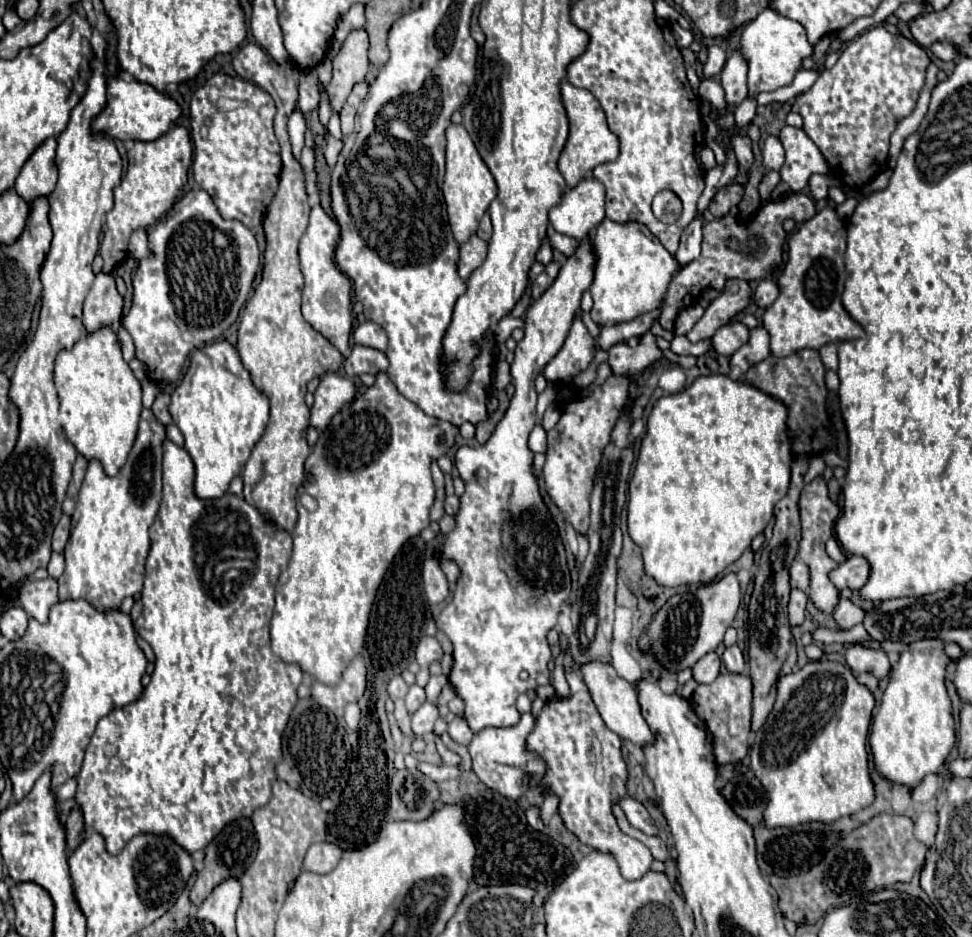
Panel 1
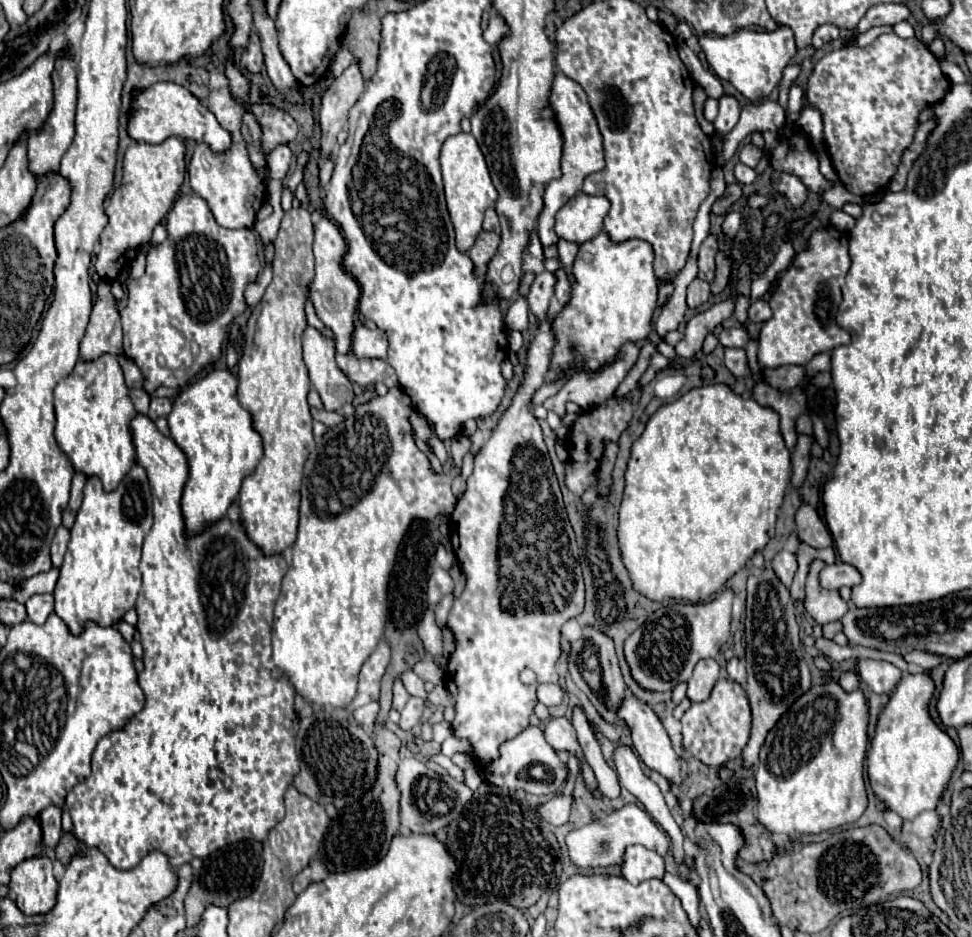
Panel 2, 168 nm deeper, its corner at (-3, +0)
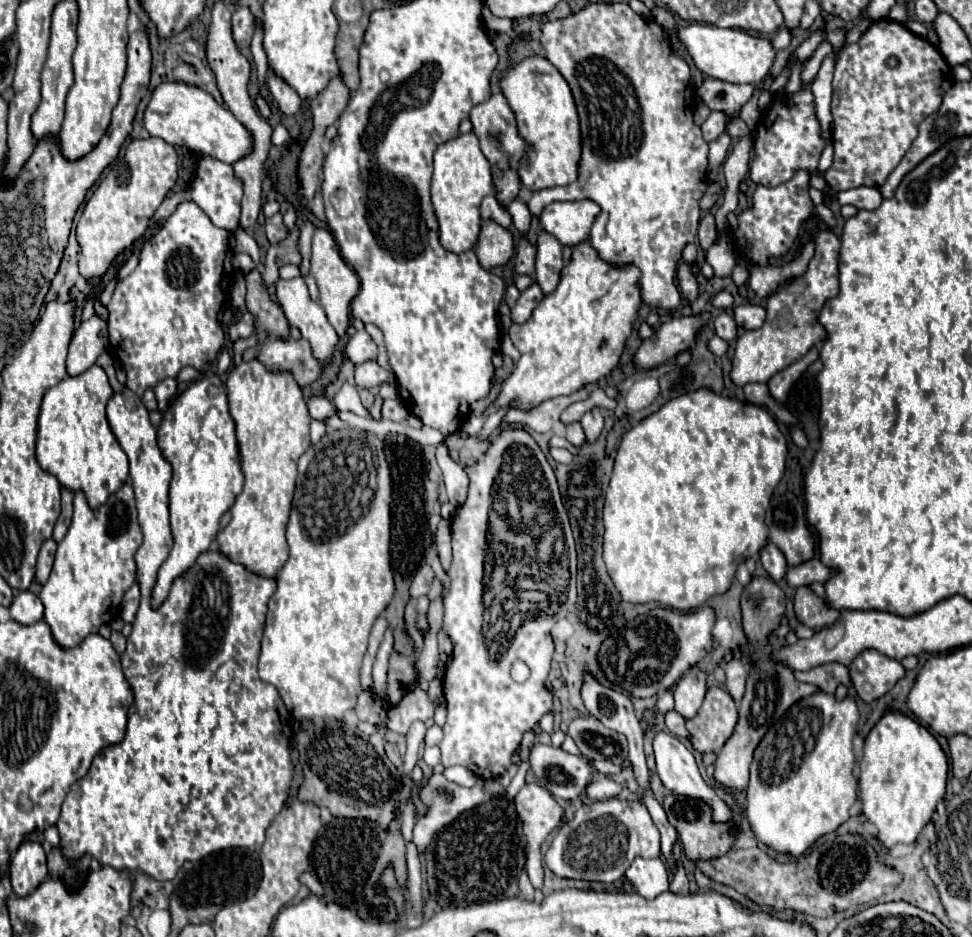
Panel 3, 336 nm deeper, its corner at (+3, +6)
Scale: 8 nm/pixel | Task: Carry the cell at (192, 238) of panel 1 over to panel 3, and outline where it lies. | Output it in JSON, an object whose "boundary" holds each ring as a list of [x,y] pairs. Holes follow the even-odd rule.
{"boundary":[[[183,200],[165,226],[143,246],[139,266],[133,270],[133,274],[123,278],[123,282],[115,288],[111,304],[107,306],[111,344],[109,354],[123,364],[127,372],[125,386],[129,390],[133,390],[137,396],[143,396],[143,392],[153,388],[157,382],[175,378],[183,366],[193,366],[201,374],[213,366],[225,342],[219,312],[223,308],[223,300],[227,304],[227,290],[233,274],[235,268],[233,250],[229,246],[229,232],[215,228],[195,202]]]}

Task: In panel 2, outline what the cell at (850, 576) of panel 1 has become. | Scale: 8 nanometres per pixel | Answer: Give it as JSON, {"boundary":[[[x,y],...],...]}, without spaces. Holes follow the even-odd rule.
{"boundary":[[[835,562],[831,566],[825,566],[819,572],[819,584],[827,590],[839,590],[841,586],[855,586],[861,582],[861,574],[857,574],[857,568],[845,564],[845,562]]]}

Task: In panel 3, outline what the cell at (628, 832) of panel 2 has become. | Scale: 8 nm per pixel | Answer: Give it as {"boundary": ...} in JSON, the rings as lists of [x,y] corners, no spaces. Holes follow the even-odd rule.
{"boundary":[[[609,798],[593,804],[583,804],[575,812],[575,818],[557,830],[545,854],[545,862],[557,876],[563,878],[615,882],[623,878],[635,856],[653,858],[659,854],[659,830],[655,828],[645,804]]]}

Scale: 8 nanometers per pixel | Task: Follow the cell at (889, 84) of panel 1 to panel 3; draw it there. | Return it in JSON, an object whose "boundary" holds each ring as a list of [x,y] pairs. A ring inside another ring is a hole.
{"boundary":[[[893,20],[873,22],[865,34],[835,54],[833,70],[833,166],[825,172],[831,190],[841,192],[857,186],[881,186],[917,138],[917,126],[933,114],[943,94],[951,88],[953,74],[939,50]]]}

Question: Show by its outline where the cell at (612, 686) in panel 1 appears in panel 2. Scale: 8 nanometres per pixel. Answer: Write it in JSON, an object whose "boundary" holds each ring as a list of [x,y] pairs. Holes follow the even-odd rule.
{"boundary":[[[627,694],[621,710],[619,710],[621,718],[627,722],[627,728],[631,730],[631,740],[633,740],[633,748],[639,754],[639,758],[655,772],[659,772],[663,778],[667,778],[669,782],[681,784],[683,782],[683,758],[677,754],[677,750],[673,748],[673,742],[665,730],[665,726],[661,724],[661,720],[657,718],[657,714],[641,700],[637,700],[633,694]]]}

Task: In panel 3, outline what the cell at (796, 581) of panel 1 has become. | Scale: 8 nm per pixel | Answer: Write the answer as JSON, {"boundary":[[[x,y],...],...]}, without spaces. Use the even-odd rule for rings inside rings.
{"boundary":[[[769,542],[769,544],[761,550],[761,564],[763,564],[765,572],[767,572],[775,582],[779,582],[781,578],[785,578],[787,562],[785,562],[783,552],[781,552],[775,544]]]}

